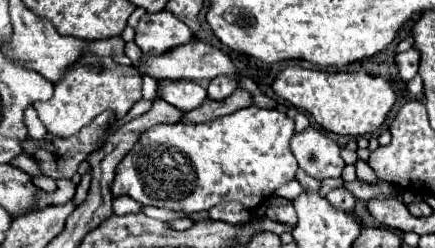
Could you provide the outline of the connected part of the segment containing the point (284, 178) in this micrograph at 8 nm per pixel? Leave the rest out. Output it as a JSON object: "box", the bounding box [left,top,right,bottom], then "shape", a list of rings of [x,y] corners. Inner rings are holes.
{"box":[111,107,297,213],"shape":[[[247,107],[199,125],[157,125],[147,129],[135,147],[117,165],[111,193],[129,195],[141,205],[153,205],[177,213],[209,211],[221,201],[239,201],[245,209],[257,209],[273,191],[295,177],[297,161],[291,153],[291,137],[295,135],[295,121],[277,109]]]}

